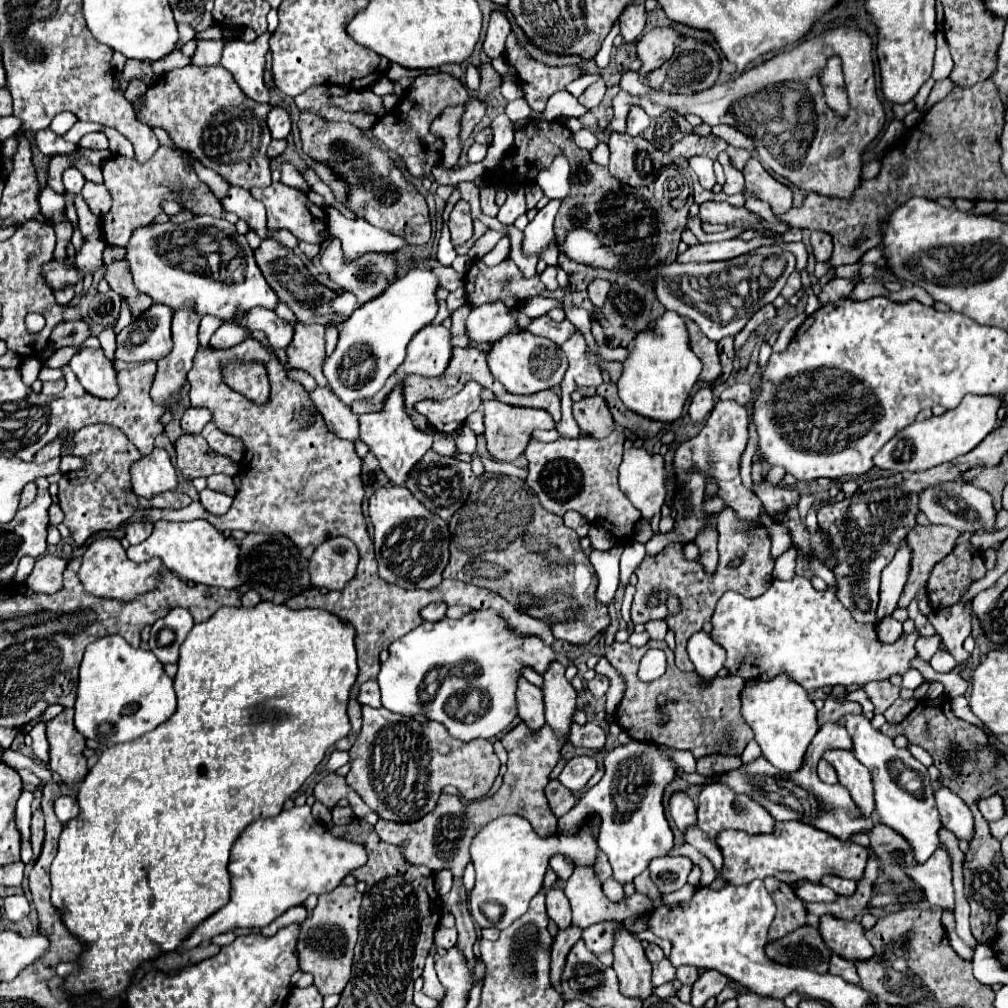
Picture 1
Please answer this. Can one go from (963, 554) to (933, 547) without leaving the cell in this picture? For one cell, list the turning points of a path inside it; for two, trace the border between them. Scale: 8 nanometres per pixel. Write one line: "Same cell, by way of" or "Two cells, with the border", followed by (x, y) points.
Two cells, with the border (926, 587), (929, 576), (933, 571), (933, 568), (941, 560), (943, 560), (945, 556), (948, 556), (954, 550), (954, 547), (956, 545)

